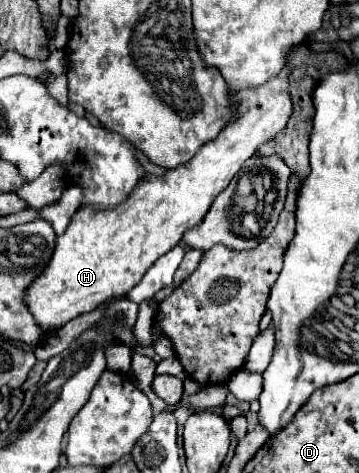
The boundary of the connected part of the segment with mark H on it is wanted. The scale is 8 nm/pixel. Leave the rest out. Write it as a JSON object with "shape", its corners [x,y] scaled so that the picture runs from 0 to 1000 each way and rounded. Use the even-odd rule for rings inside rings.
{"shape":[[[794,140],[772,165],[749,169],[749,178],[733,178],[727,186],[710,190],[649,195],[643,207],[649,220],[666,224],[660,254],[649,254],[632,271],[621,271],[599,296],[565,304],[565,313],[538,330],[538,338],[482,359],[460,359],[460,372],[426,372],[426,368],[404,372],[404,381],[393,381],[393,389],[370,402],[370,414],[359,414],[359,423],[348,423],[348,431],[337,431],[326,448],[270,448],[270,457],[259,457],[259,448],[203,452],[203,465],[192,469],[181,495],[159,503],[159,520],[148,529],[136,558],[109,579],[109,588],[97,588],[92,600],[81,600],[81,609],[70,613],[70,647],[81,651],[97,685],[120,702],[159,698],[181,689],[192,677],[214,672],[220,664],[253,660],[287,638],[304,638],[309,630],[354,626],[359,613],[376,600],[387,600],[409,567],[443,541],[493,520],[521,482],[538,482],[565,465],[604,410],[638,393],[643,376],[666,364],[677,342],[710,326],[716,309],[760,296],[772,279],[794,271],[805,237],[816,233],[805,203],[805,144]]]}

